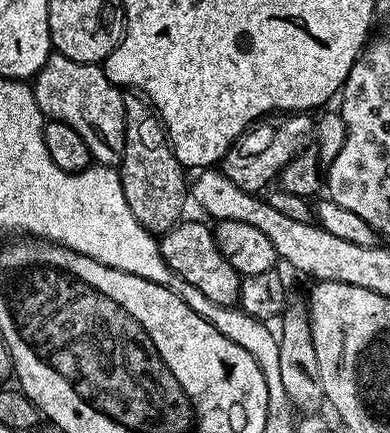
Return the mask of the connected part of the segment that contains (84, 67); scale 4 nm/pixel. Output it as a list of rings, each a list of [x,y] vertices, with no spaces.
[[[53,54],[34,77],[34,91],[40,111],[48,120],[66,122],[78,130],[82,142],[90,146],[97,165],[116,168],[124,157],[124,92],[110,82],[99,64],[83,64]]]

